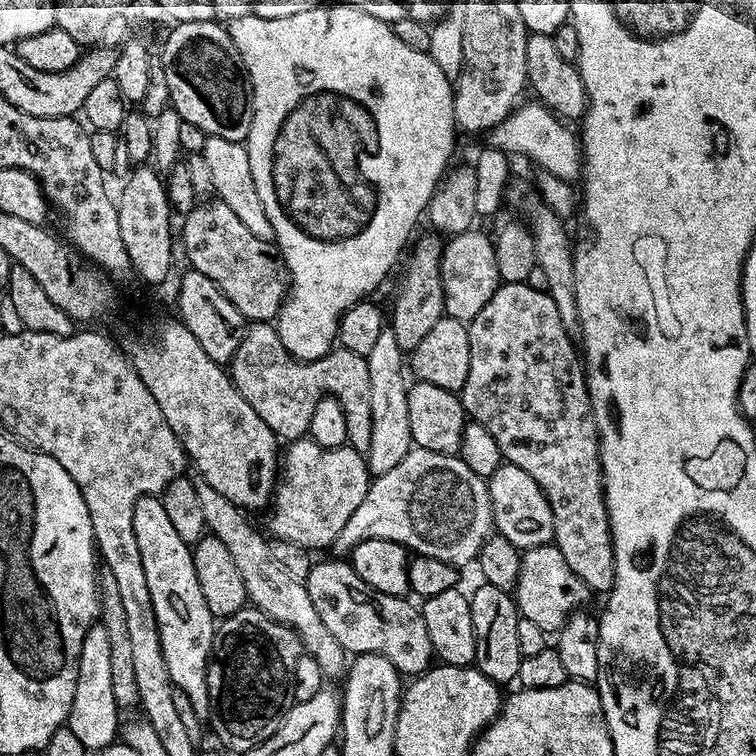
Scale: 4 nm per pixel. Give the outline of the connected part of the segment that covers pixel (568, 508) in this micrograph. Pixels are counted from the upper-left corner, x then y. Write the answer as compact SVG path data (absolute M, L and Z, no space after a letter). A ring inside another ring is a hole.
M528 282L501 283L500 289L494 294L494 298L490 298L490 302L486 302L486 306L482 306L482 311L468 324L470 374L466 378L466 386L458 395L460 401L464 403L465 413L475 423L486 426L486 430L490 430L494 442L498 442L501 457L507 463L518 466L521 470L526 470L526 474L530 474L530 478L534 478L534 482L538 482L542 494L546 494L546 498L550 502L550 510L554 514L554 534L552 538L556 548L562 550L562 558L566 558L570 570L574 570L574 574L578 574L578 578L582 578L582 582L586 582L589 593L601 592L601 594L607 594L611 592L614 586L616 566L614 564L614 550L612 549L612 531L608 521L608 507L604 497L604 475L600 469L600 435L596 429L596 419L588 393L588 378L582 363L581 353L570 338L570 334L566 334L566 326L562 326L562 318L558 314L558 306L554 306L554 298L550 298L550 294L543 287L531 288L530 285L531 283Z

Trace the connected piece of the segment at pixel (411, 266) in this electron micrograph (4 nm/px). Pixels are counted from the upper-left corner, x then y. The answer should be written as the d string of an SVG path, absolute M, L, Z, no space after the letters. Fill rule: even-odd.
M431 235L424 236L417 244L415 241L411 245L407 253L408 269L400 280L400 290L396 294L396 305L392 308L392 316L390 312L390 331L394 334L400 349L406 354L410 354L414 346L418 346L418 342L426 338L426 333L445 316L440 273L445 241L439 235Z

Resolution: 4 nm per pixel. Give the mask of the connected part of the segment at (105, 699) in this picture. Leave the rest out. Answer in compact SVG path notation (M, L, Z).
M97 622L82 638L82 654L78 654L78 670L74 686L74 702L66 726L89 753L117 743L122 716L114 702L110 675L110 642L103 624Z

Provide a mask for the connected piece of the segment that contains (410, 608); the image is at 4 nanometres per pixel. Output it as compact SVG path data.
M332 558L336 560L319 560L317 559L313 563L310 574L307 578L308 593L310 594L310 600L314 602L314 610L318 610L318 618L322 618L322 622L326 625L326 630L330 630L330 634L334 634L334 638L338 638L338 646L344 648L345 653L355 654L361 656L362 654L378 654L382 658L387 660L395 666L404 678L415 678L424 675L429 668L433 667L434 664L434 653L432 650L432 643L430 642L430 633L426 630L426 622L424 621L424 613L419 607L416 608L411 604L411 599L403 596L391 596L390 594L382 594L378 590L374 590L366 582L362 582L362 578L358 578L358 574L352 568L351 563L344 558Z

